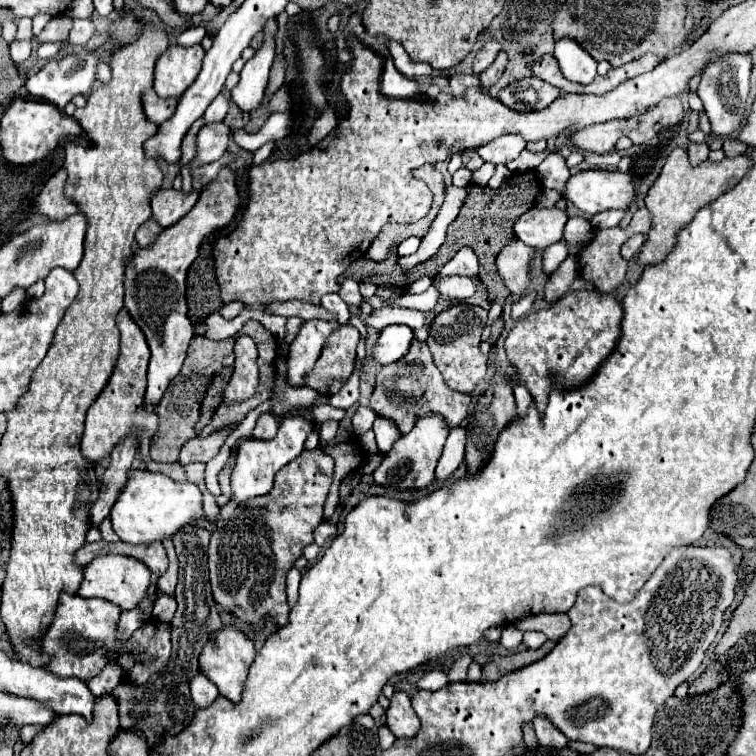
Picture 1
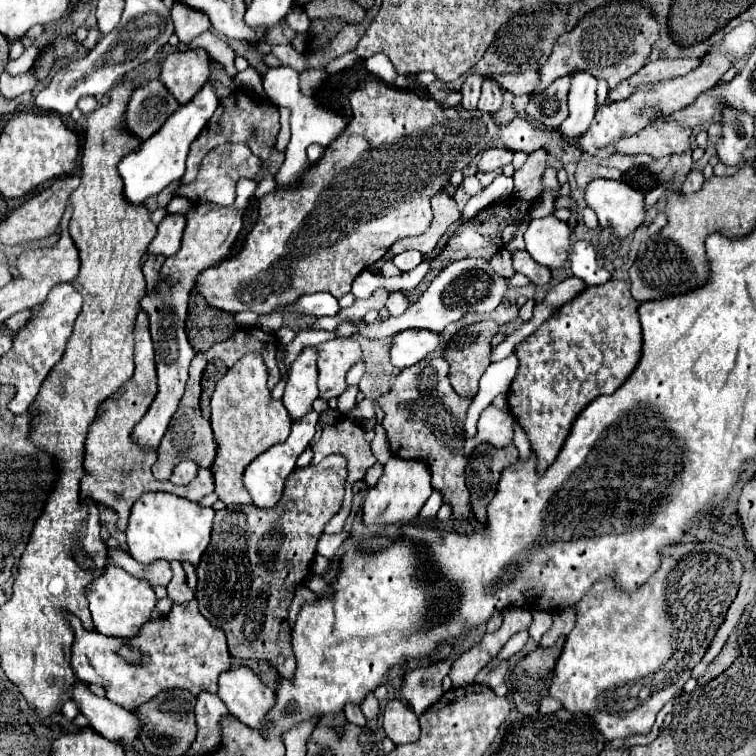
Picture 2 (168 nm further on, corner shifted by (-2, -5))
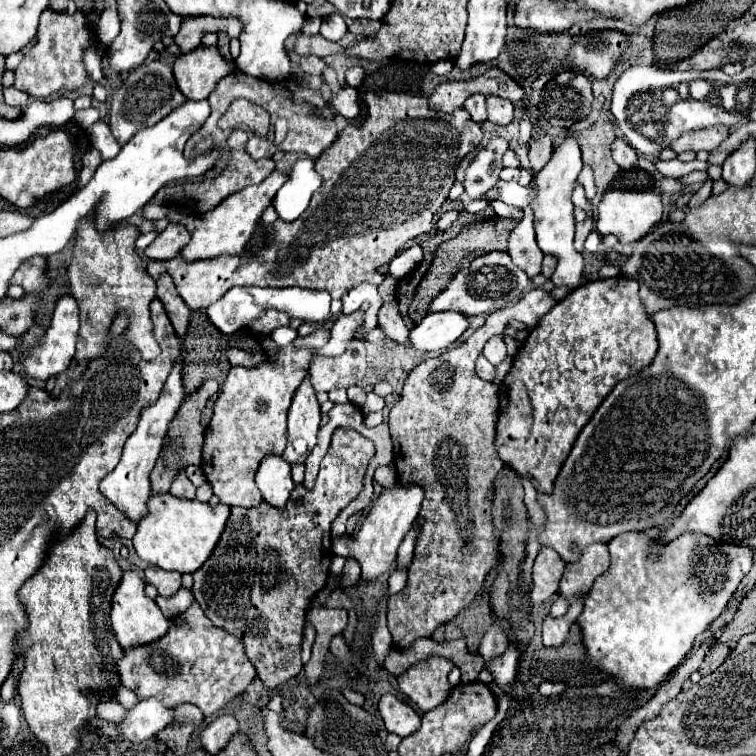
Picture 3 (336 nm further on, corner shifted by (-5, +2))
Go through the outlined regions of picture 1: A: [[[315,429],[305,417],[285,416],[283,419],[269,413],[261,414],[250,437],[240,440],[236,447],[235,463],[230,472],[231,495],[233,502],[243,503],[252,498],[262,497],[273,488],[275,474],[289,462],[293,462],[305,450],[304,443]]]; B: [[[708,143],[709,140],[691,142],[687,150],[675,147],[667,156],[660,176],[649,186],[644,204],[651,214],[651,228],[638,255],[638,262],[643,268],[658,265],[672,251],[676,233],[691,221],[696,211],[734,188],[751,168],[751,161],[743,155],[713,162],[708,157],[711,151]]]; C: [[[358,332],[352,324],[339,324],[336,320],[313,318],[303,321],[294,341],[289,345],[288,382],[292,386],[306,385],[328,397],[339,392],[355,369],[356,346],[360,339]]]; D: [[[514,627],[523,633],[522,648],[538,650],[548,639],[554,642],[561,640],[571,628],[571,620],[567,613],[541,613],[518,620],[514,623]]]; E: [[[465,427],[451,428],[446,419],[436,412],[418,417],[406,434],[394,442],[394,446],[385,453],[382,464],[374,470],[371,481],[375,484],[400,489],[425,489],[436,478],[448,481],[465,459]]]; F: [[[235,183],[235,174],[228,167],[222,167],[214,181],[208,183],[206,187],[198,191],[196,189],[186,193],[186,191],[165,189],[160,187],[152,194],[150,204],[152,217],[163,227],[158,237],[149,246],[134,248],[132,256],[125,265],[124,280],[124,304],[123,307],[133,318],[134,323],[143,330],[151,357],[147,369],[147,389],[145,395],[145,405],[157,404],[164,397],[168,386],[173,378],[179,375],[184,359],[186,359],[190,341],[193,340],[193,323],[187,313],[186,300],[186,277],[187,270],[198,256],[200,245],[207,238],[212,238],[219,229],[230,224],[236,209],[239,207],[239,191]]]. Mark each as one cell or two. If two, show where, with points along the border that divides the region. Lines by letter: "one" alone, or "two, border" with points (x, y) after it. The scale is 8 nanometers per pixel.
A: two, border (280, 420), (273, 437), (269, 439), (250, 437)
B: two, border (687, 150), (688, 159), (692, 164), (696, 164), (706, 157), (708, 158)
C: two, border (339, 324), (325, 340), (313, 366), (304, 377), (305, 384)
D: two, border (523, 633), (527, 629), (537, 630), (549, 638)
E: two, border (451, 428), (434, 468), (435, 477)
F: two, border (201, 191), (195, 204), (183, 216), (171, 225), (163, 228)

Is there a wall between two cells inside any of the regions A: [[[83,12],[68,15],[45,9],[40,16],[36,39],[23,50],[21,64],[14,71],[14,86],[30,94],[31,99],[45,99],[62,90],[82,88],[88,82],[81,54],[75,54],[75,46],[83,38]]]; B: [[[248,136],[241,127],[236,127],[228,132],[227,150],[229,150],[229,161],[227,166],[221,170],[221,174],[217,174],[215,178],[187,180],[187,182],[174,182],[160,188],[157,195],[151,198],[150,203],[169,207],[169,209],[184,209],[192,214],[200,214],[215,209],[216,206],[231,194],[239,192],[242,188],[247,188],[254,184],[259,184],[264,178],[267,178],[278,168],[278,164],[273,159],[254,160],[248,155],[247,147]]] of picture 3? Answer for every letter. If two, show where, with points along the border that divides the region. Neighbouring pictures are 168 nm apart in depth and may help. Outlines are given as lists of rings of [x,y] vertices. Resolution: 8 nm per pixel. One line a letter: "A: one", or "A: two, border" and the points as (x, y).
A: one
B: one

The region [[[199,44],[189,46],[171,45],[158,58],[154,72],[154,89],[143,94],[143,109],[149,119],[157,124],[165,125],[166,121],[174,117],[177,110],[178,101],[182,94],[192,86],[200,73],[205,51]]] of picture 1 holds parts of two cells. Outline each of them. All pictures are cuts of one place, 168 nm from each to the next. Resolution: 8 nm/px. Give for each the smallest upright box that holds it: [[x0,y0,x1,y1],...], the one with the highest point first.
[[154,44,205,99],[143,89,179,127]]

